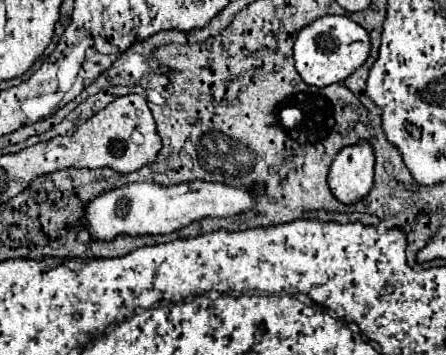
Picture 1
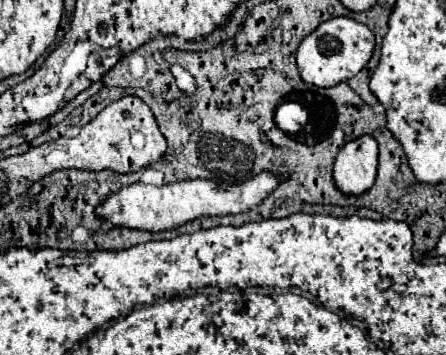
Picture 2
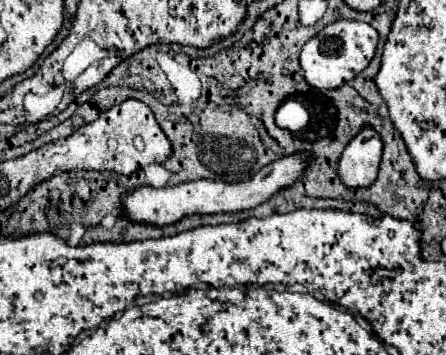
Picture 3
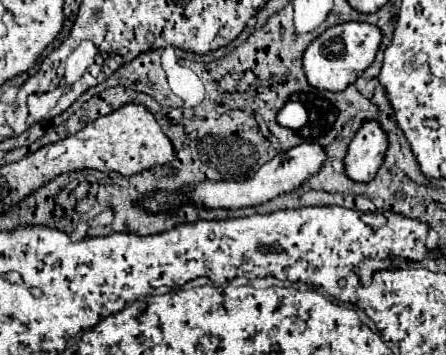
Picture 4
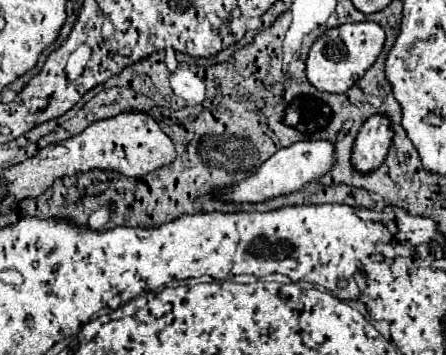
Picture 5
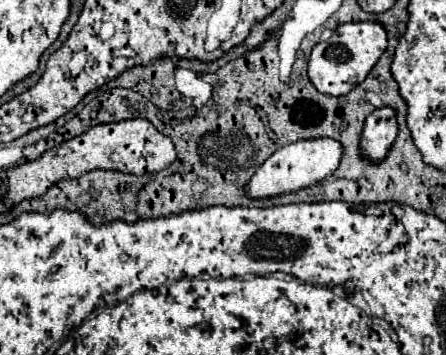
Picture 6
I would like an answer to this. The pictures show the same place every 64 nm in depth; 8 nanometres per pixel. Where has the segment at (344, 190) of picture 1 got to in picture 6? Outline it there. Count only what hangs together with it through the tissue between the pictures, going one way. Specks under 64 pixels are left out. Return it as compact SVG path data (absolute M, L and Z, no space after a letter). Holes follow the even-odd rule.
M378 108L374 110L364 124L360 136L360 152L372 164L378 164L386 158L394 138L398 134L396 112L392 108Z

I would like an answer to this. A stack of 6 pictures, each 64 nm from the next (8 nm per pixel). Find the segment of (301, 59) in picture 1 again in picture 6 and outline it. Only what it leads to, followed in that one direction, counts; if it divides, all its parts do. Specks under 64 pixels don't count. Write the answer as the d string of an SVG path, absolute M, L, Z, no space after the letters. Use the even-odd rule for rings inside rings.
M376 22L342 24L332 32L328 40L322 40L312 48L312 54L308 58L308 78L322 94L344 96L366 78L366 74L378 62L386 46L388 46L386 32L380 24Z

